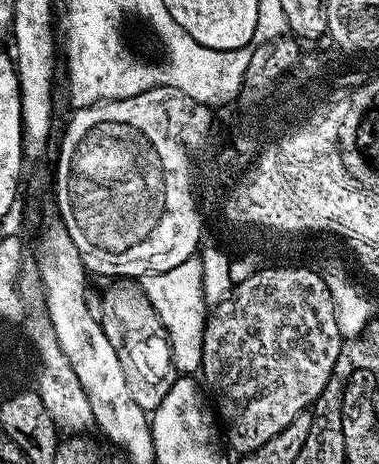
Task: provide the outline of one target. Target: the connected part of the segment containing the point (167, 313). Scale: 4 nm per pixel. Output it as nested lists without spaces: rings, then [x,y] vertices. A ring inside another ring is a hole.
[[[197,257],[183,261],[183,265],[175,265],[175,269],[144,276],[139,283],[141,290],[151,301],[159,321],[165,327],[165,332],[169,335],[173,369],[185,377],[200,372],[203,361],[207,304],[202,285],[203,265]]]

